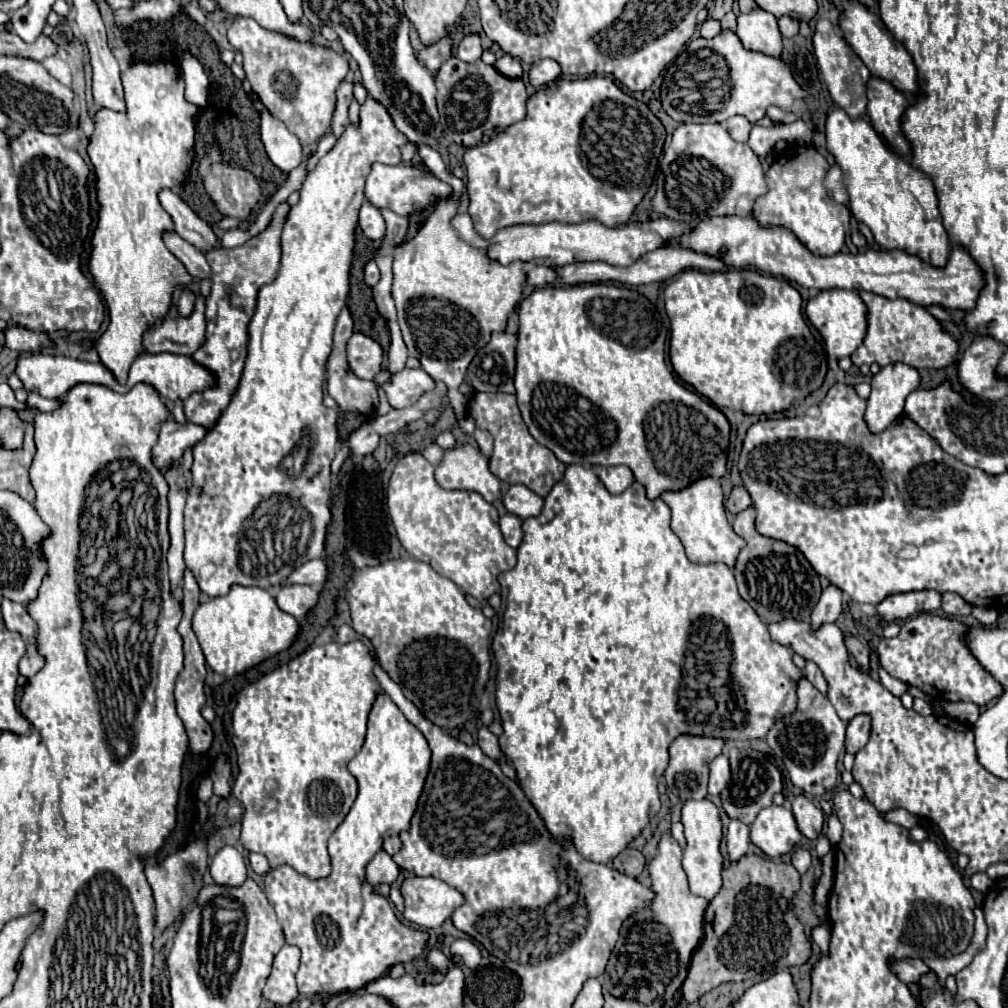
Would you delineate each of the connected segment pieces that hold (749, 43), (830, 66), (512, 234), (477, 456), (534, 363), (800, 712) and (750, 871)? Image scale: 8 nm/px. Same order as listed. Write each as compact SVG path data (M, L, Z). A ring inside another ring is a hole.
M753 7L749 13L737 15L737 37L745 49L767 53L773 57L781 55L781 33L777 27L777 17Z
M819 19L817 29L813 33L813 47L815 47L815 57L821 67L825 85L831 93L831 99L851 117L851 119L861 119L867 113L867 81L869 81L869 71L863 65L863 61L853 53L849 43L843 39L843 35L827 21Z
M659 217L653 221L629 221L621 227L605 227L599 221L585 221L585 223L545 223L545 225L513 225L499 229L493 235L493 243L487 249L489 259L497 259L501 265L511 261L531 261L537 265L559 267L577 261L605 261L609 265L627 267L631 261L637 261L643 253L655 251L667 241L667 237L679 237L683 229L691 229L689 223L671 221L667 217Z
M471 441L465 443L463 447L455 447L455 449L445 451L443 461L435 467L435 481L443 489L467 489L467 491L475 491L475 493L479 493L489 503L493 503L495 499L499 499L499 495L501 495L501 481L489 471L487 459L475 449L475 445Z
M613 283L535 289L519 305L515 359L517 405L529 433L567 465L631 467L635 481L645 485L649 499L663 491L679 491L701 477L719 479L727 465L729 421L717 407L683 387L667 369L665 339L667 329L659 311L633 289Z
M807 677L797 681L797 709L795 713L779 719L767 733L765 741L775 757L783 761L795 787L807 795L821 797L831 791L837 781L837 757L845 749L845 723L835 713L827 697L823 697Z
M743 855L739 861L725 867L723 887L713 897L713 909L709 903L707 913L705 913L705 939L701 947L697 949L697 953L693 955L689 975L681 987L683 997L689 1003L693 1003L693 1001L699 1001L701 995L705 995L707 991L711 991L713 987L725 981L739 981L739 979L749 979L749 977L763 979L763 977L771 977L773 973L781 969L803 965L811 955L811 943L803 931L803 923L799 921L795 913L793 897L797 895L799 887L801 887L801 875L789 863L775 863L759 855ZM781 899L787 901L787 909L779 907Z

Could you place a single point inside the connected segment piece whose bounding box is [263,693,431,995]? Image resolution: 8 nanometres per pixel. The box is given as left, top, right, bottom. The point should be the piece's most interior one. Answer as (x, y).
(339, 922)

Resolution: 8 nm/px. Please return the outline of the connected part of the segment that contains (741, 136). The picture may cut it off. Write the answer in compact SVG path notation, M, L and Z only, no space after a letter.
M735 115L735 117L727 119L727 131L735 141L747 141L749 131L751 131L751 123L745 117Z

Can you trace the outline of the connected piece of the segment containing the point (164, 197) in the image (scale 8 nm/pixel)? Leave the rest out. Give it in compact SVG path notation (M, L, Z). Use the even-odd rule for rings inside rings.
M163 189L159 193L159 201L161 201L163 209L173 217L175 233L179 237L183 237L187 243L191 243L193 247L197 247L203 253L215 249L219 245L219 237L215 235L215 231L203 219L199 219L189 209L189 205L181 201L179 195L175 195L169 189Z

